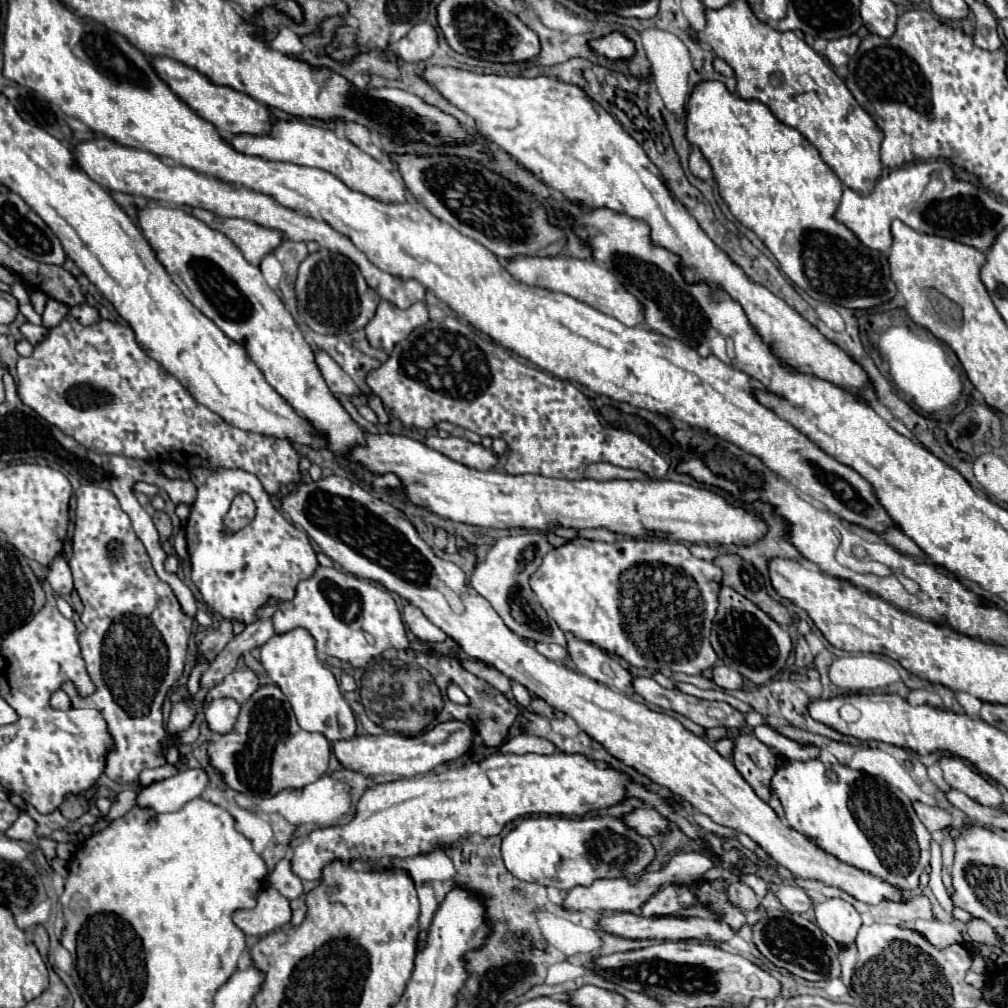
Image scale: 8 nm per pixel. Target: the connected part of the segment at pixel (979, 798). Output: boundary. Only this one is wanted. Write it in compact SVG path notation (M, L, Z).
M947 755L941 757L939 767L943 771L943 779L951 789L963 791L965 795L969 795L973 801L981 803L981 805L991 805L991 807L999 807L1001 801L1001 791L997 789L995 783L989 783L979 771L973 771L973 767L969 763L965 763L959 757Z

